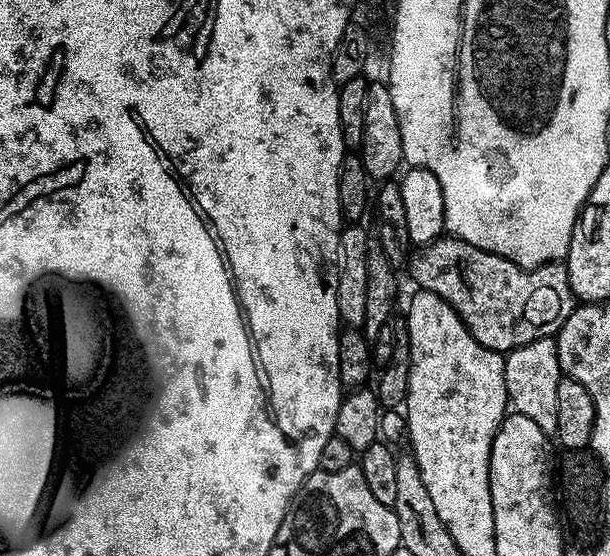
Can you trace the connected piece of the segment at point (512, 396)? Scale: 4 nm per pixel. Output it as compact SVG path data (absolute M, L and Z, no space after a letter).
M554 337L538 338L504 357L507 401L514 413L529 416L541 432L554 435L557 428L557 384L561 377L559 368L559 343Z

